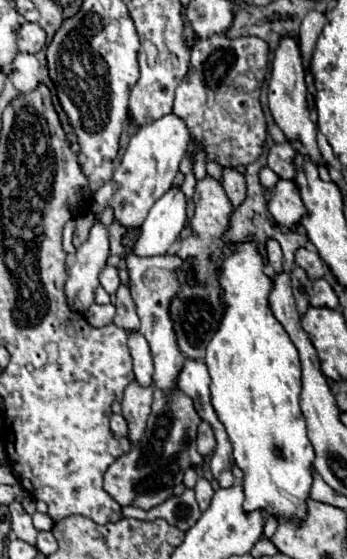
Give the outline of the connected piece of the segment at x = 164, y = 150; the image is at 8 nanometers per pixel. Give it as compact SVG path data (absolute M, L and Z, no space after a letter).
M168 114L144 128L140 128L130 144L128 150L122 156L120 166L114 170L114 176L110 182L106 182L94 196L92 196L92 212L104 212L106 208L114 210L114 220L120 222L126 230L136 230L142 226L148 210L152 204L162 198L174 182L174 176L178 174L180 162L186 154L190 142L190 132L186 124L174 116Z

